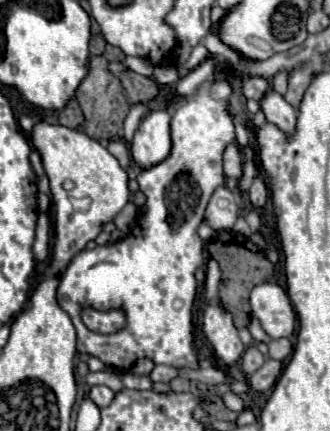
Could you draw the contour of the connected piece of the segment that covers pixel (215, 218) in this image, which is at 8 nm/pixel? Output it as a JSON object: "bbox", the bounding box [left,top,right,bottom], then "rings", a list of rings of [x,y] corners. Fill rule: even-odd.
{"bbox":[206,187,238,231],"rings":[[[218,187],[212,197],[210,203],[206,207],[206,223],[214,229],[214,231],[228,231],[234,227],[234,221],[238,217],[238,201],[236,195],[228,189],[228,187]]]}

